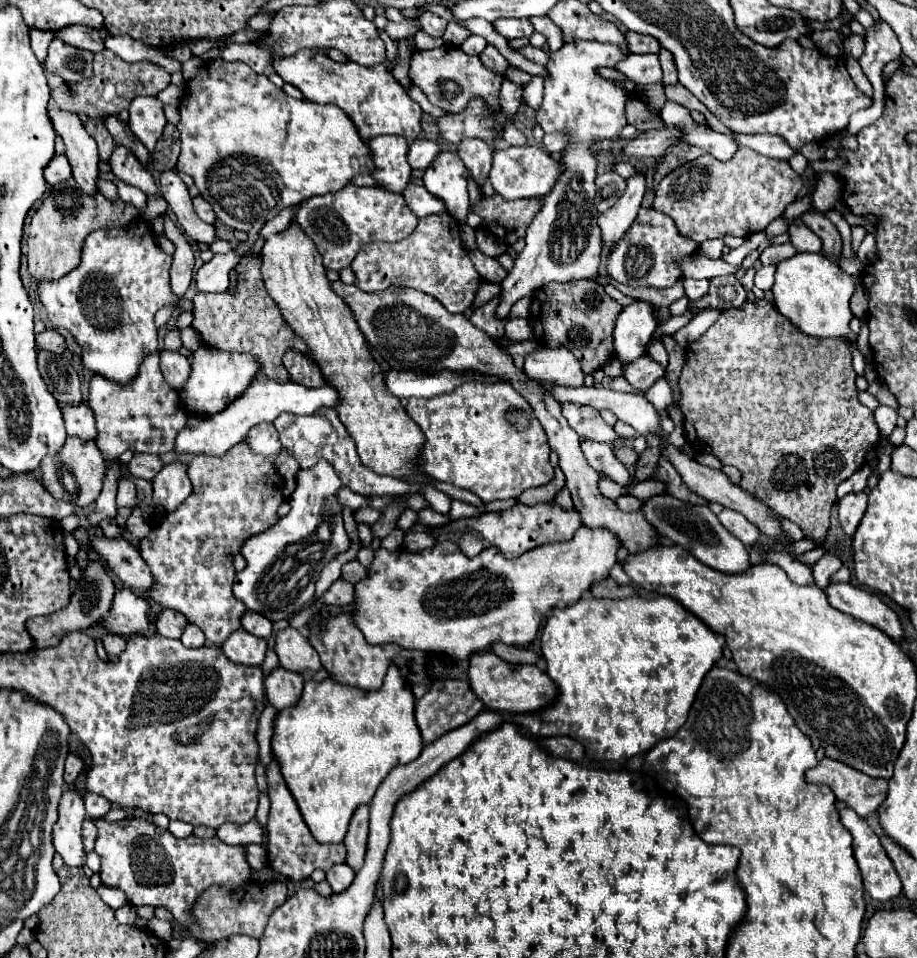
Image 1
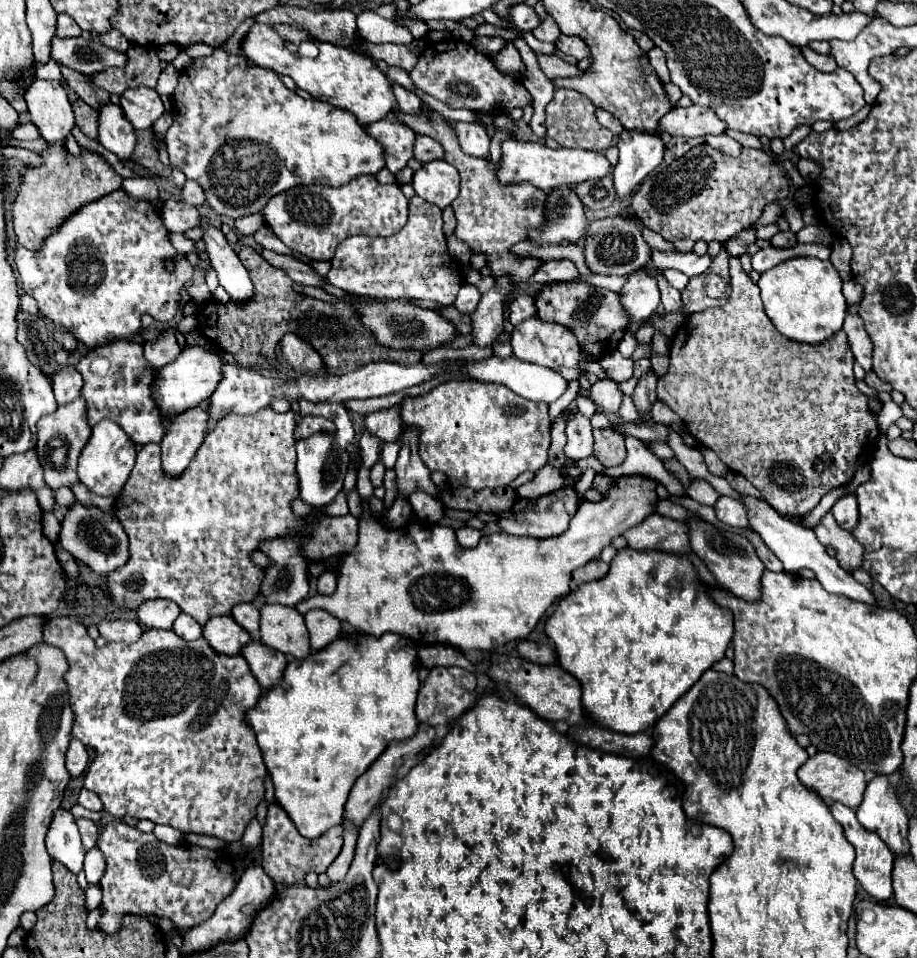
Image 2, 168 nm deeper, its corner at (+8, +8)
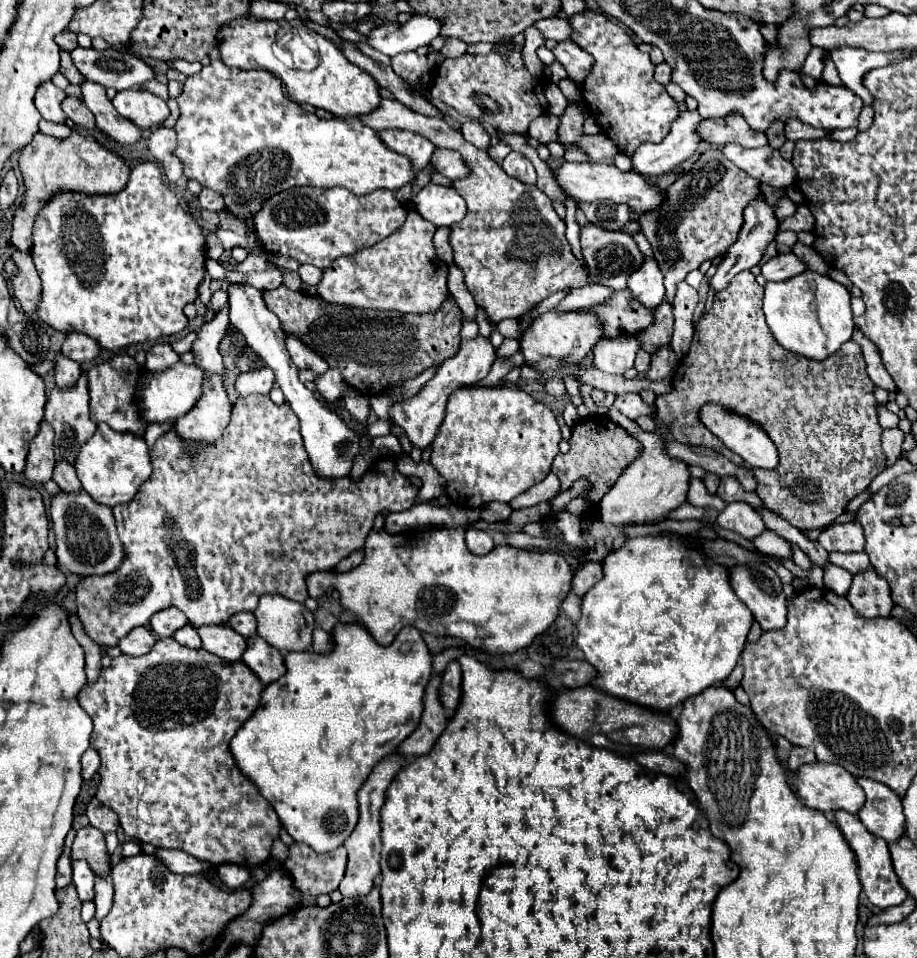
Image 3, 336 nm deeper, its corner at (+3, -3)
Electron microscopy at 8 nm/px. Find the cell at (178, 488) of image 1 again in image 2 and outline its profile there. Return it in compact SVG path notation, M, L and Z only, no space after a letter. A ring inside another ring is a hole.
M205 399L173 419L167 435L161 441L161 459L167 475L175 477L183 473L197 449L203 445L209 427L209 405L211 401Z

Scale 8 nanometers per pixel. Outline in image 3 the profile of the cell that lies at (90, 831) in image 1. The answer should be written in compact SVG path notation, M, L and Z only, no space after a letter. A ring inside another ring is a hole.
M92 826L80 828L72 844L72 858L84 858L96 874L106 872L110 868L110 856L106 852L104 834Z

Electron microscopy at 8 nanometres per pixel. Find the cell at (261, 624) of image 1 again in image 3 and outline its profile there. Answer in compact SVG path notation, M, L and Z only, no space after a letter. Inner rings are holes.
M240 612L240 614L234 614L228 624L238 632L242 634L244 638L252 638L256 636L256 618L252 612Z

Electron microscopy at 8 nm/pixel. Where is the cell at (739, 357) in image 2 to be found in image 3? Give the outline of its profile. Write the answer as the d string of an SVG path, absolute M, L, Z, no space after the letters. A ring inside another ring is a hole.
M744 270L732 278L728 288L716 294L712 310L696 322L694 338L688 354L680 360L672 392L656 398L658 420L668 428L668 432L682 444L706 446L726 456L732 464L750 470L758 482L756 494L762 504L786 518L798 530L814 530L830 526L846 508L846 504L864 492L872 482L874 474L884 470L884 452L880 448L882 428L876 418L876 398L872 394L872 380L866 374L866 362L862 358L860 346L850 340L836 354L826 360L806 360L786 352L772 336L764 312L762 312L764 288L756 282L750 270ZM704 404L722 404L726 410L744 416L758 424L774 442L780 458L776 470L760 470L758 466L748 466L738 454L728 450L702 422L700 410Z

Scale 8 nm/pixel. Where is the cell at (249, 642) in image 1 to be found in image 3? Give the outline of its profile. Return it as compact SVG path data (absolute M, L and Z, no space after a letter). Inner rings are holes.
M218 624L218 626L200 626L196 628L200 638L202 638L202 648L228 660L236 662L242 658L246 650L246 640L236 634L228 624Z

